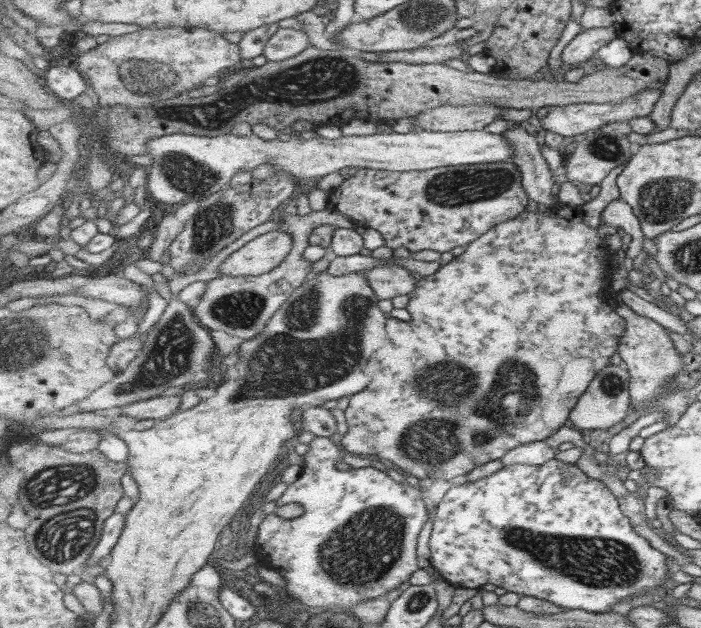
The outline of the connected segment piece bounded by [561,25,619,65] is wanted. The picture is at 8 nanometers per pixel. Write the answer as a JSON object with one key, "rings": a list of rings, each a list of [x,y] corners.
{"rings":[[[617,25],[580,32],[563,50],[562,60],[573,65],[588,62],[590,58],[594,58],[598,54],[603,46],[610,44],[618,36],[619,28]]]}

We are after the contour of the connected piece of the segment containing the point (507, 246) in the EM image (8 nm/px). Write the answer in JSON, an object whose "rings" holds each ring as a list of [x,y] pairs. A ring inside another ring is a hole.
{"rings":[[[542,208],[539,213],[526,211],[521,216],[498,224],[498,227],[494,227],[490,233],[470,244],[462,256],[455,257],[452,262],[441,267],[436,273],[423,277],[418,282],[417,289],[410,295],[407,306],[407,310],[412,316],[411,321],[389,319],[384,344],[365,368],[365,371],[373,376],[372,384],[361,393],[351,396],[349,407],[346,410],[349,431],[343,439],[343,446],[346,450],[355,455],[382,457],[403,469],[407,474],[415,475],[419,479],[457,481],[466,478],[478,466],[494,460],[503,460],[510,451],[518,449],[520,446],[545,441],[546,438],[554,436],[560,428],[564,428],[572,421],[573,410],[577,408],[581,396],[593,384],[593,380],[598,374],[610,365],[612,356],[619,352],[622,337],[628,330],[628,321],[617,311],[619,303],[614,300],[614,306],[612,306],[610,300],[606,298],[608,287],[618,286],[620,271],[613,266],[613,262],[617,259],[621,261],[622,255],[610,249],[606,249],[606,254],[604,254],[602,248],[604,248],[605,240],[598,232],[599,228],[592,228],[586,222],[570,222],[564,216],[552,216],[552,213],[556,212]],[[609,273],[616,274],[614,280],[607,281]],[[508,346],[514,346],[514,348],[512,348],[510,356],[506,358]]]}

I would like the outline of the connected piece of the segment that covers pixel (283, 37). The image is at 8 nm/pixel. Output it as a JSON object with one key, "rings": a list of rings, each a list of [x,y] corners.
{"rings":[[[282,27],[268,41],[264,55],[269,61],[280,62],[294,58],[306,49],[308,49],[308,34],[306,34],[306,31]]]}

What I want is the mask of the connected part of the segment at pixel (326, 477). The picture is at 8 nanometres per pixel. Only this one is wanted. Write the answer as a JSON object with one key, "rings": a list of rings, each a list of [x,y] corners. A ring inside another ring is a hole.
{"rings":[[[316,437],[312,450],[305,457],[300,478],[278,500],[278,508],[297,503],[304,507],[302,516],[293,519],[272,513],[261,524],[256,555],[268,563],[287,581],[287,594],[297,598],[309,610],[330,609],[352,611],[357,604],[385,596],[398,590],[418,570],[418,540],[428,522],[428,508],[424,492],[408,483],[396,482],[388,472],[378,468],[340,470],[344,452],[330,438]]]}

